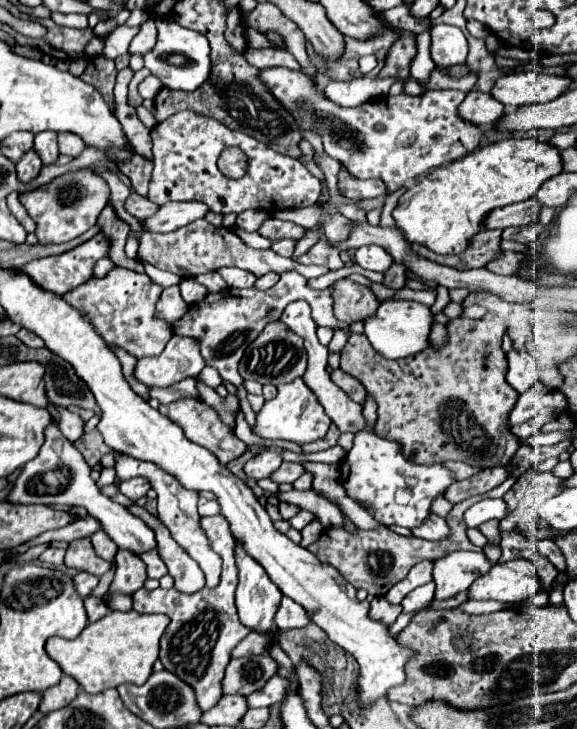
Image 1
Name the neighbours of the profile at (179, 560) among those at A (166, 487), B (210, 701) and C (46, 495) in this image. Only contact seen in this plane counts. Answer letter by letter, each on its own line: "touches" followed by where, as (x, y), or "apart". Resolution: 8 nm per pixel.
A: touches (183, 549)
B: touches (187, 593)
C: touches (146, 524)

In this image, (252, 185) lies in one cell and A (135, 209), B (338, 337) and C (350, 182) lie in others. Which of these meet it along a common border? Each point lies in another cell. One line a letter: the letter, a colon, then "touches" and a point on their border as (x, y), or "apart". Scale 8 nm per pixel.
A: touches (152, 200)
B: apart
C: apart

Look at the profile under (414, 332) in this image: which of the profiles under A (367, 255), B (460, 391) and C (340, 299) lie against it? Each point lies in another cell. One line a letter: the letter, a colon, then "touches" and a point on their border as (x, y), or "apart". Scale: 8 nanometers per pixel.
A: apart
B: touches (391, 358)
C: touches (373, 312)

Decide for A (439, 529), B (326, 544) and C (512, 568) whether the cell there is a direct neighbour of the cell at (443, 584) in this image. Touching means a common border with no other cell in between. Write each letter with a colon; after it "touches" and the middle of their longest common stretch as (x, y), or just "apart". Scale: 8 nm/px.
A: apart
B: touches (459, 550)
C: touches (479, 576)

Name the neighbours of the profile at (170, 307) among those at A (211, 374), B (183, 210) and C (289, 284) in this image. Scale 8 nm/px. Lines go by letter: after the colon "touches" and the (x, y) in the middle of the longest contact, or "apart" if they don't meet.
A: apart
B: apart
C: touches (180, 317)

